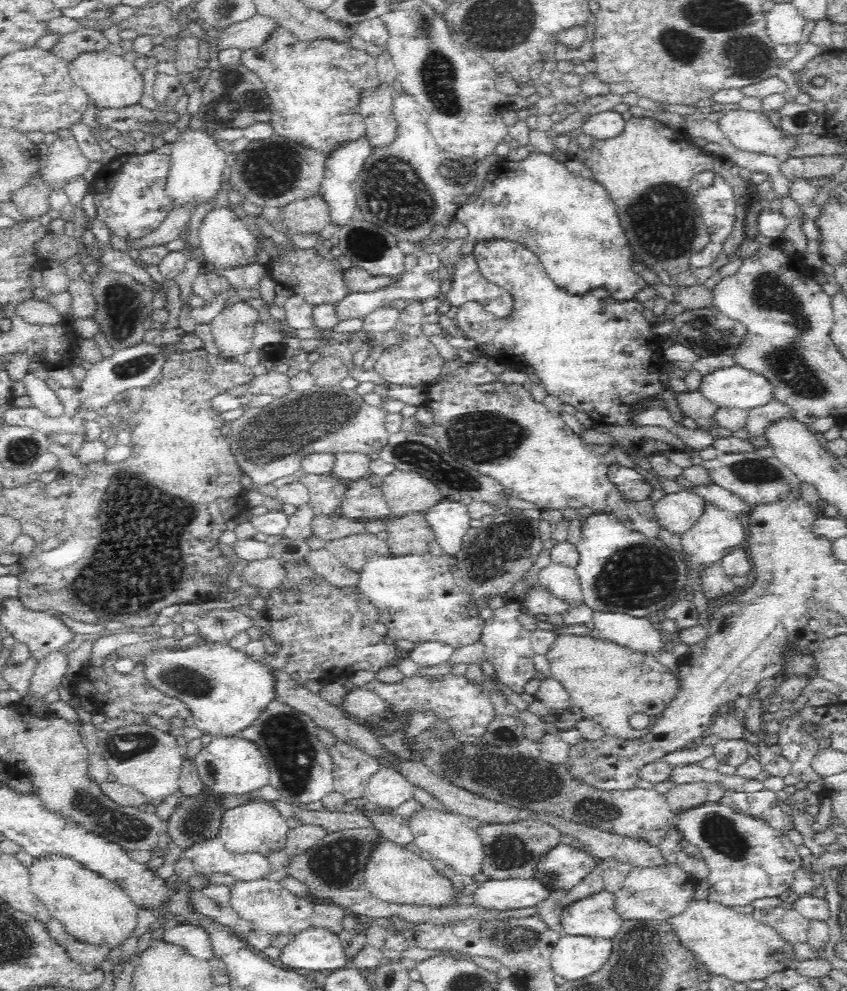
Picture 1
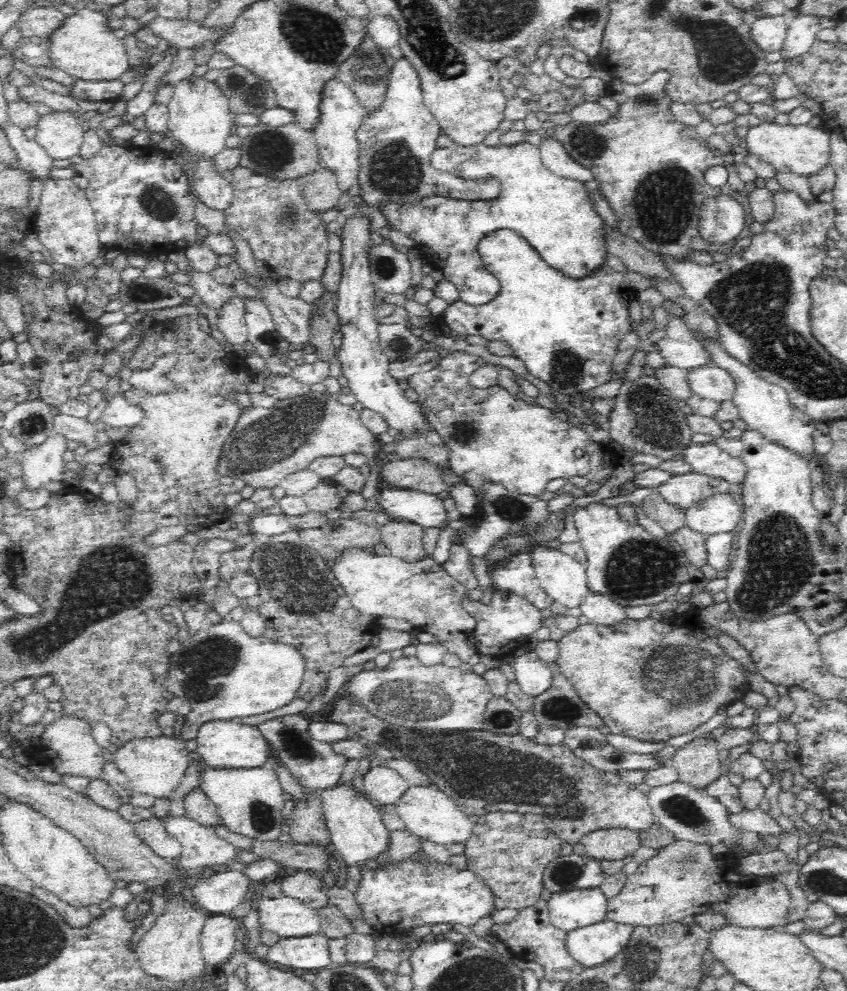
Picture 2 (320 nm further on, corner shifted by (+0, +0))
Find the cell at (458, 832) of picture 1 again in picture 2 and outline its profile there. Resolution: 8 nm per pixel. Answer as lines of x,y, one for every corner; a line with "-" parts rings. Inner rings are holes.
411,786
393,805
396,814
406,825
406,831
414,836
420,836
426,842
448,847
466,844
466,840
472,836
475,824
469,820
469,814
458,808
451,797
436,786

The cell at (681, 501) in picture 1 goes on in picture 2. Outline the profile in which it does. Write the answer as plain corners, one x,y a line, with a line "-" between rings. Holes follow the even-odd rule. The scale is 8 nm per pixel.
696,472
673,475
666,484
657,486
656,492
672,506
686,512
696,502
713,497
714,494
728,494
730,484
712,476

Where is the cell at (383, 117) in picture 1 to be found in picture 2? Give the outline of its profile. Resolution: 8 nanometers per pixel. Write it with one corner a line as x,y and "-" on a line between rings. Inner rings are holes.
366,38
366,42
358,46
357,53
340,66
335,80
346,84
370,115
381,110
395,62

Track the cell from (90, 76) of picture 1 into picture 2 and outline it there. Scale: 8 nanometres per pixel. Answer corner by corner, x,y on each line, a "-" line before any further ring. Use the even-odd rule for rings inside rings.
87,7
77,10
66,18
64,26
58,28
50,38
53,66
77,80
87,82
115,82
131,66
126,56
126,46
108,26
110,16
104,12
90,11

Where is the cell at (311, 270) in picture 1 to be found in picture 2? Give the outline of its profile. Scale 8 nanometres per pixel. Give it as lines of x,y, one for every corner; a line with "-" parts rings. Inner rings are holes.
241,166
232,174
230,183
234,189
234,201
225,213
225,219
247,240
254,258
266,262
281,278
290,278
302,285
320,281
330,253
327,224
322,222
322,215
312,213
306,207
299,180
272,180

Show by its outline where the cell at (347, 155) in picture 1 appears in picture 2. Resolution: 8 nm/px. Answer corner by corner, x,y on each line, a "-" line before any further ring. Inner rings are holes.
336,80
328,82
323,89
321,112
321,122
318,122
318,127
313,131
319,147
319,166
334,173
340,191
350,191
350,188
358,182
360,170
357,133
368,115
354,92
346,84

